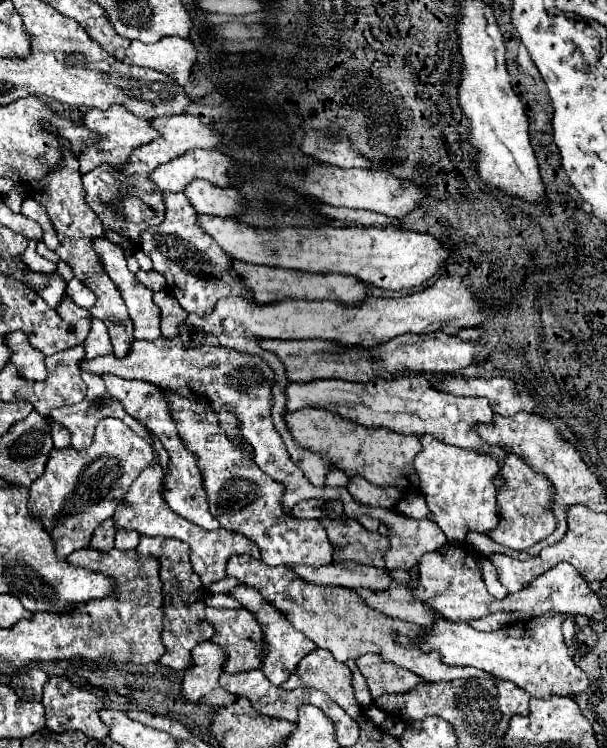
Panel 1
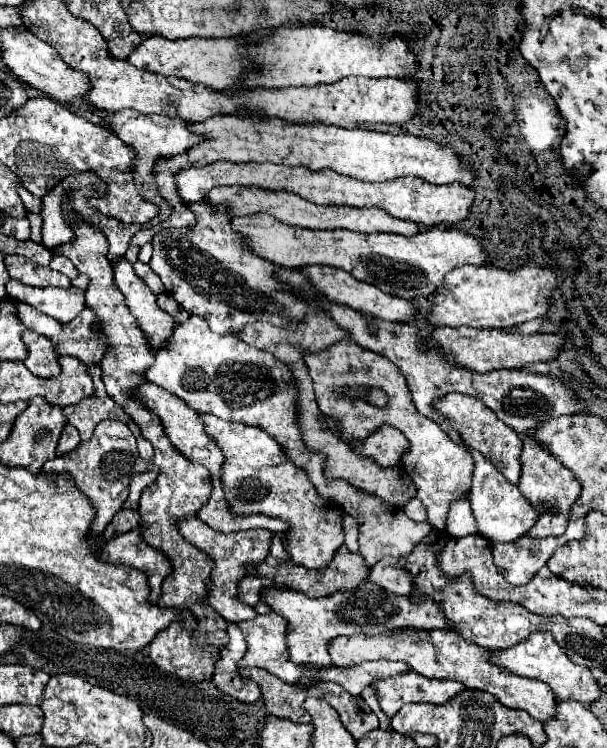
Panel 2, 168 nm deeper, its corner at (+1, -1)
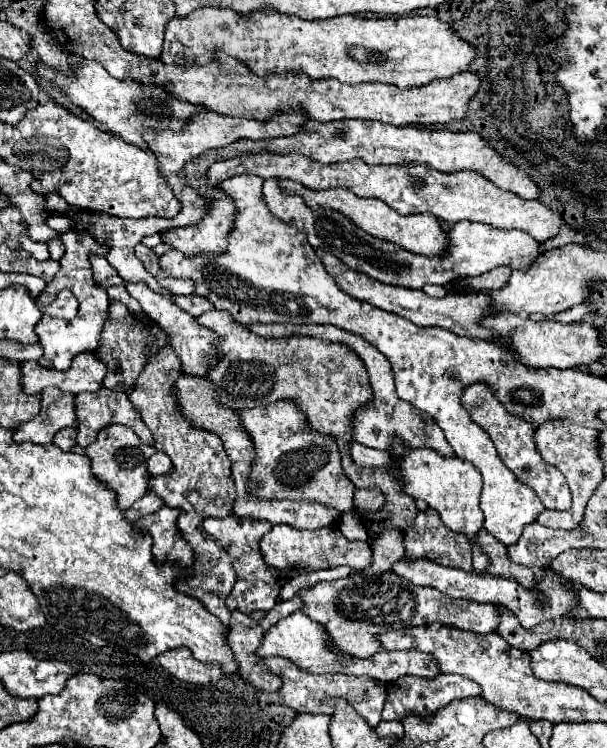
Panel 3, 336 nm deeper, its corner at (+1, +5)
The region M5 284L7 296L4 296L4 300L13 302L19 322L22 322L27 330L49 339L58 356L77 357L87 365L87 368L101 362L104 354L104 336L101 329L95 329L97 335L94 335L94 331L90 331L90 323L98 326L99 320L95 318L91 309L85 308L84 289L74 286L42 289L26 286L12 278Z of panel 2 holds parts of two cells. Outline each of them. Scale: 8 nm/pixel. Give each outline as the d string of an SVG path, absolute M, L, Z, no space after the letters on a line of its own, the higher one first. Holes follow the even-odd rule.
M12 278L5 284L7 296L29 303L59 323L69 323L85 309L85 290L81 288L70 286L42 289L26 286Z
M4 296L4 300L11 300L15 306L16 316L19 322L23 323L23 326L27 330L34 331L46 339L49 339L52 343L54 352L58 356L71 355L77 357L87 365L87 368L95 366L95 363L100 363L104 354L104 336L101 329L95 329L97 335L94 335L94 331L90 331L90 323L94 323L94 326L98 326L99 320L95 318L95 314L91 309L85 308L79 315L77 315L74 320L69 321L69 323L59 323L54 318L46 314L42 314L36 307L32 307L29 303L23 301L17 301L9 296Z

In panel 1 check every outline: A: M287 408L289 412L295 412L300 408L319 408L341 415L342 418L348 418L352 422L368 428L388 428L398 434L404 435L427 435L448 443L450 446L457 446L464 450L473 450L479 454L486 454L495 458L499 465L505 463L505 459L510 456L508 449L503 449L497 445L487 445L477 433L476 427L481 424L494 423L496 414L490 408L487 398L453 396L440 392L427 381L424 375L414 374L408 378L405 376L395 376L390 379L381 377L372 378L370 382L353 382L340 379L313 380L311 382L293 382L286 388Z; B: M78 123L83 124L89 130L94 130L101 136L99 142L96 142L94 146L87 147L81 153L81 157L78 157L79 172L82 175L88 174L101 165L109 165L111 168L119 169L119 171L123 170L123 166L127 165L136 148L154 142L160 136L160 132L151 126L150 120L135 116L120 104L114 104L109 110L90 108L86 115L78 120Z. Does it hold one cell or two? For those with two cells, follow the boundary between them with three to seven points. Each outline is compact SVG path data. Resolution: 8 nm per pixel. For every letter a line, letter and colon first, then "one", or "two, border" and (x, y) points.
A: one
B: one

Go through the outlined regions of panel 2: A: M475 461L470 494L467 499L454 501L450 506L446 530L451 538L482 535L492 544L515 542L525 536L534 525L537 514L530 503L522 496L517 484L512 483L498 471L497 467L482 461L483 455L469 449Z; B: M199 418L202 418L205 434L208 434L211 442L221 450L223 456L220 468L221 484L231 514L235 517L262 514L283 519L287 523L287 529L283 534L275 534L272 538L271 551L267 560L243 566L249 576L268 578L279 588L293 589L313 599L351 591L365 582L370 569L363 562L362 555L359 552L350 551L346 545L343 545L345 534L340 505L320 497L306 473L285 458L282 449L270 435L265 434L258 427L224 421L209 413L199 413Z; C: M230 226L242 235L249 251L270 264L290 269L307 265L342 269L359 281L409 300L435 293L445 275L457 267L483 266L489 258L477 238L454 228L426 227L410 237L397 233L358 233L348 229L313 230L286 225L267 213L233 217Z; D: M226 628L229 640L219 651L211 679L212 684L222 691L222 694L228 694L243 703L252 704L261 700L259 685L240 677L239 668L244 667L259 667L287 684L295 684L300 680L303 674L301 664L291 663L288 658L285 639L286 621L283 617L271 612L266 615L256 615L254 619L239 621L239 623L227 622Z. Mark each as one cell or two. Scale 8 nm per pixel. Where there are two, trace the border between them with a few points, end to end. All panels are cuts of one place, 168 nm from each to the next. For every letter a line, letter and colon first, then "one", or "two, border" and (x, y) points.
A: two, border (468, 497), (473, 515), (479, 533)
B: two, border (282, 535), (282, 545), (287, 555), (295, 563), (312, 569), (327, 566), (342, 544)
C: one
D: two, border (237, 623), (238, 630), (246, 644), (245, 653), (237, 662), (239, 667)

